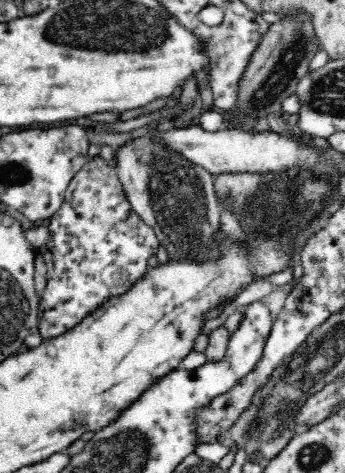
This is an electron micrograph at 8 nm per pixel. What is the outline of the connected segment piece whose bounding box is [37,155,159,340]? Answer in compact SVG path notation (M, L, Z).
M99 155L90 156L72 178L62 207L49 219L50 238L42 250L47 267L47 285L42 294L39 329L42 338L54 338L78 325L110 296L124 294L148 270L148 258L158 252L154 229L141 220L125 196L116 169Z

